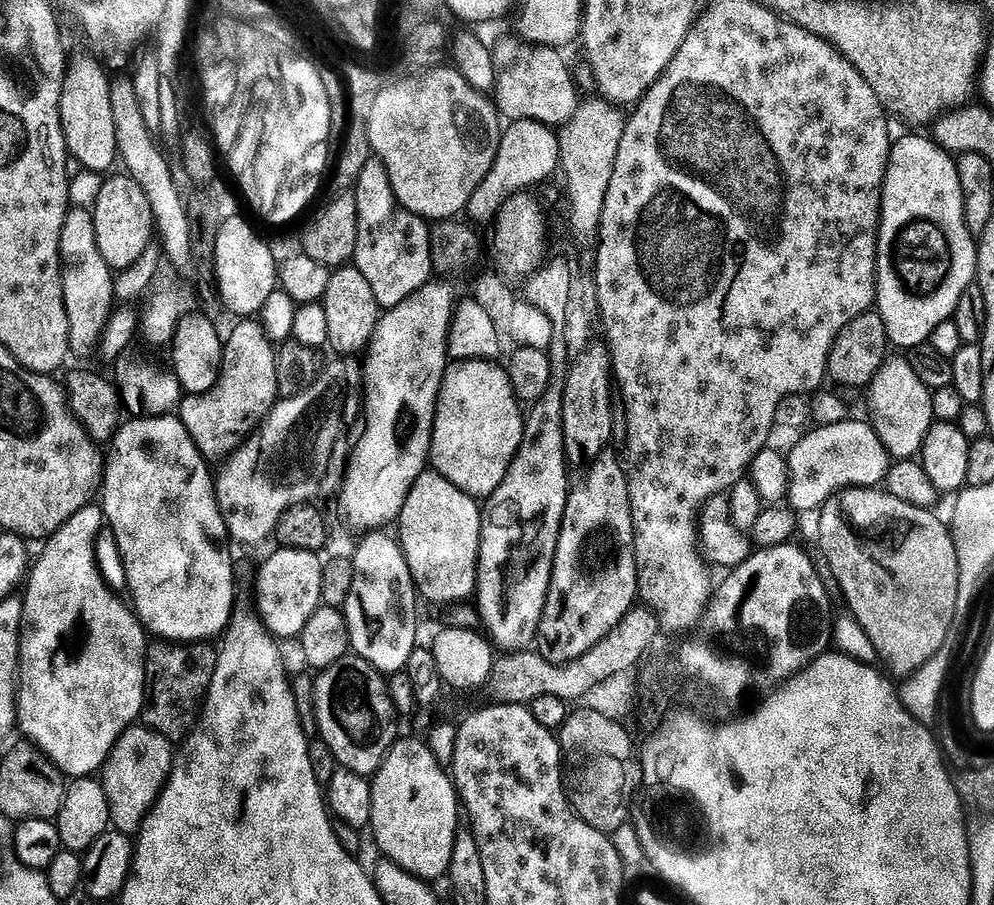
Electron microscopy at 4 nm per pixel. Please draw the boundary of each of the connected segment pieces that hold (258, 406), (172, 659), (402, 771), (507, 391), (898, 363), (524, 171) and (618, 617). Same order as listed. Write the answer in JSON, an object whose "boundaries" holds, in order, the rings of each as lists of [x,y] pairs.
{"boundaries":[[[[244,318],[232,333],[226,336],[226,347],[223,349],[222,371],[215,388],[200,395],[185,395],[178,407],[178,419],[184,423],[190,438],[198,446],[198,450],[209,462],[223,461],[247,443],[251,434],[261,427],[260,419],[267,412],[271,413],[278,404],[278,370],[276,369],[276,353],[273,341],[264,333],[264,325],[259,319]]],[[[156,642],[148,649],[148,686],[150,702],[145,703],[142,720],[167,740],[180,742],[195,728],[208,688],[214,678],[217,649],[203,644]]],[[[397,739],[370,783],[370,832],[382,856],[419,880],[436,882],[439,876],[447,877],[456,834],[462,828],[462,804],[451,775],[436,761],[427,743],[423,739]]],[[[461,360],[453,363],[444,373],[440,396],[436,399],[436,421],[432,432],[430,464],[458,490],[477,498],[495,494],[506,478],[520,446],[524,443],[525,417],[520,417],[522,404],[516,399],[509,373],[490,360]]],[[[889,358],[872,379],[872,416],[870,423],[875,428],[878,438],[886,446],[889,457],[896,460],[911,460],[919,457],[920,447],[934,423],[932,414],[932,395],[924,385],[924,380],[904,360]]],[[[530,119],[511,121],[501,133],[498,154],[490,174],[471,195],[465,208],[467,219],[475,225],[493,223],[504,201],[546,181],[554,172],[557,173],[560,165],[559,135],[551,127]]],[[[605,450],[587,469],[588,477],[568,494],[560,527],[558,550],[552,567],[548,601],[540,619],[538,651],[554,664],[566,664],[592,651],[620,622],[638,600],[640,571],[636,561],[636,523],[632,517],[628,472],[612,450]]]]}

